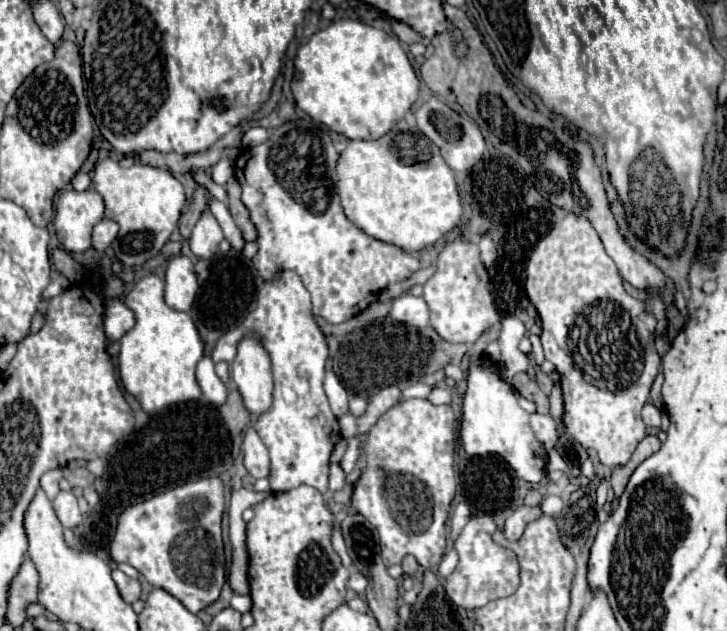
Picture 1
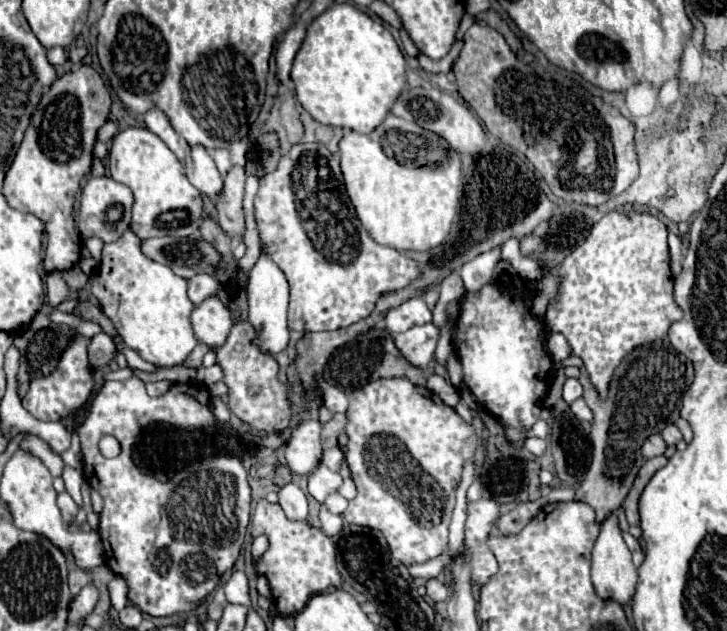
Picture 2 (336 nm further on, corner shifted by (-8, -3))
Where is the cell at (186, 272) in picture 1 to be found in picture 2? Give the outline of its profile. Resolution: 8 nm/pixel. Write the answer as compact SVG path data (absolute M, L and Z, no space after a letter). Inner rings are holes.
M208 296L198 306L194 306L190 314L190 324L200 342L220 348L226 342L234 320L216 296Z

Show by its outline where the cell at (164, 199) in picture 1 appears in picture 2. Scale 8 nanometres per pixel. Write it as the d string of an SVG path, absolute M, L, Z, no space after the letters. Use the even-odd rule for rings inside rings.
M128 128L114 136L108 154L110 176L126 184L134 194L130 230L140 238L154 236L192 236L200 228L202 196L188 182L184 166L170 152L170 148L146 128Z

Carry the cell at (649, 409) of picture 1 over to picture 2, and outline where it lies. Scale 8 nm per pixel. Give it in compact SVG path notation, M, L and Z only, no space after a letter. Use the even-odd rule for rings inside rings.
M668 424L660 434L662 434L662 438L666 440L666 444L678 444L678 442L682 440L682 434L680 434L680 430L676 428L676 424Z

